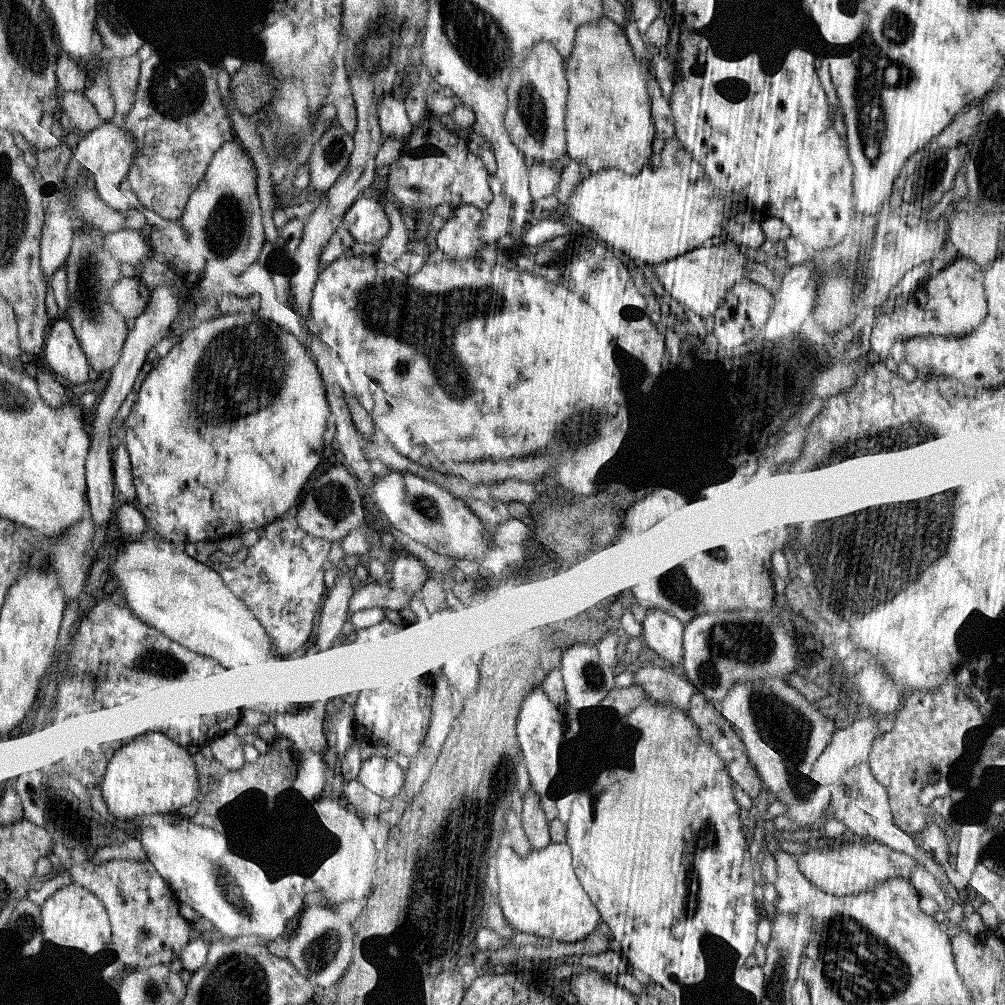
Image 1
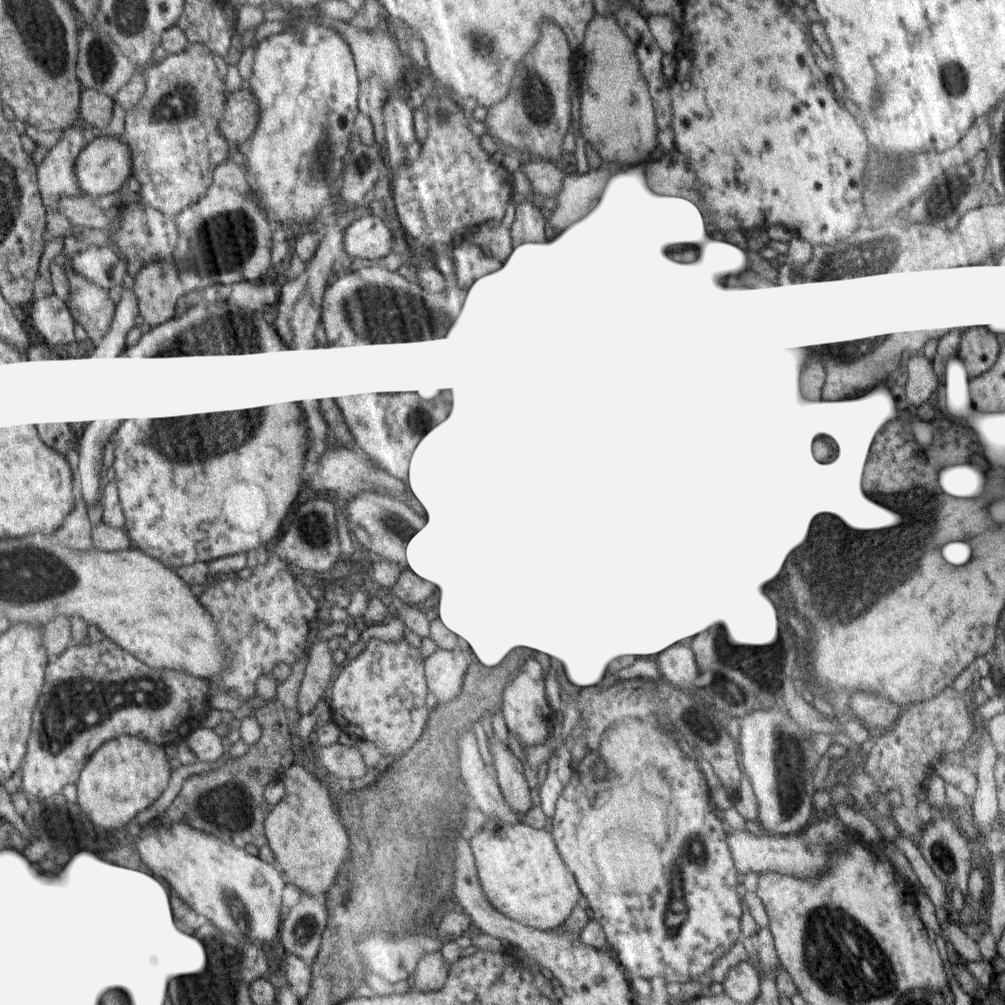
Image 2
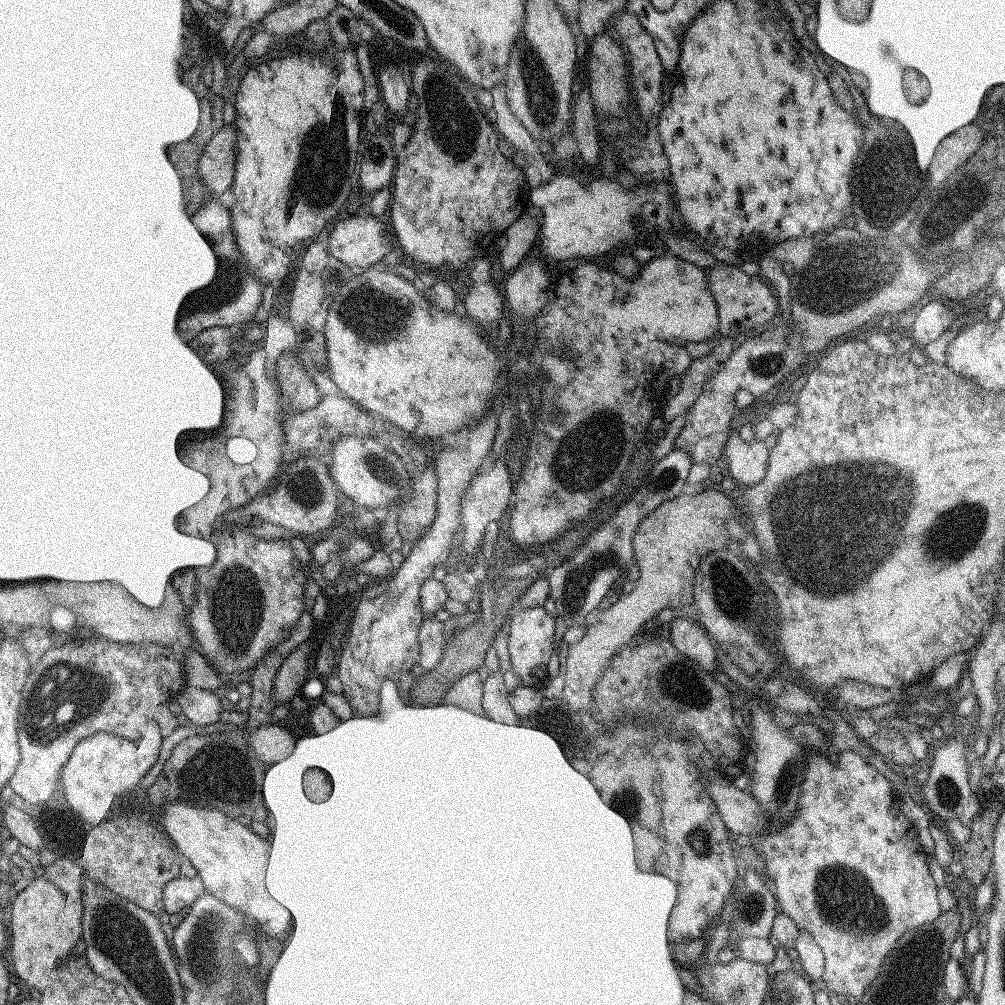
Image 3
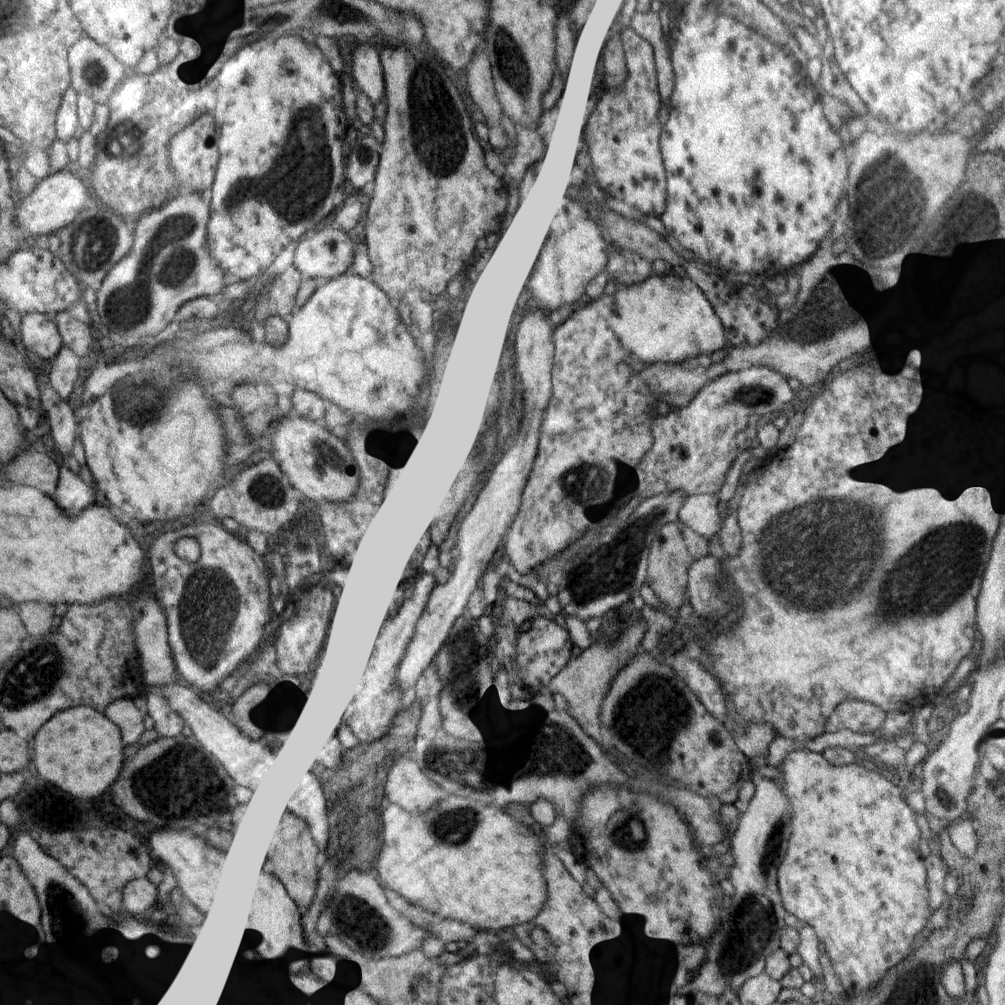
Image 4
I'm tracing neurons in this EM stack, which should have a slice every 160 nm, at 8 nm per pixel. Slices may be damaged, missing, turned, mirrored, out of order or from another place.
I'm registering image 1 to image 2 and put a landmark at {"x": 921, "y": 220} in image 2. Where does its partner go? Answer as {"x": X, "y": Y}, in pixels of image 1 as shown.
{"x": 905, "y": 211}

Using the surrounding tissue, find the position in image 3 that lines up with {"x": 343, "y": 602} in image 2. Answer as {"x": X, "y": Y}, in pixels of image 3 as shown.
{"x": 346, "y": 564}

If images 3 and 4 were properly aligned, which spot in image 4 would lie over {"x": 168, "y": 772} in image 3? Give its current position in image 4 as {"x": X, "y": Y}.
{"x": 137, "y": 777}

